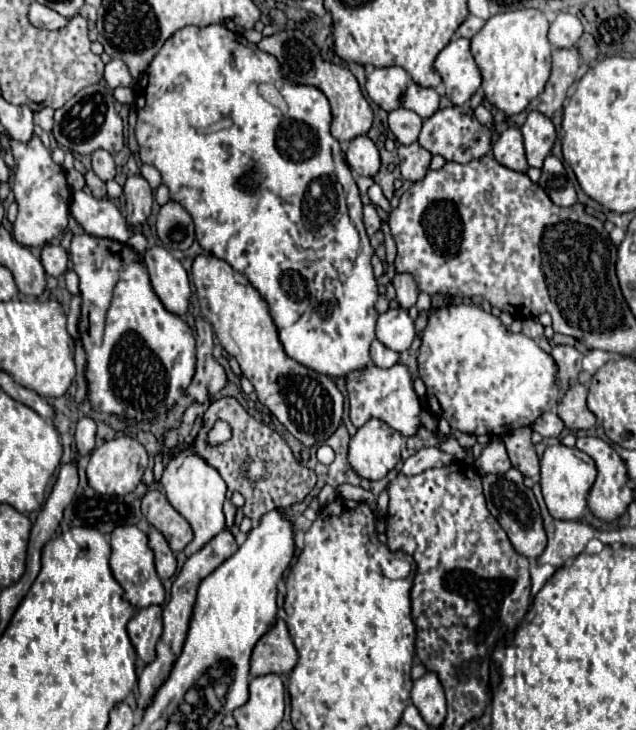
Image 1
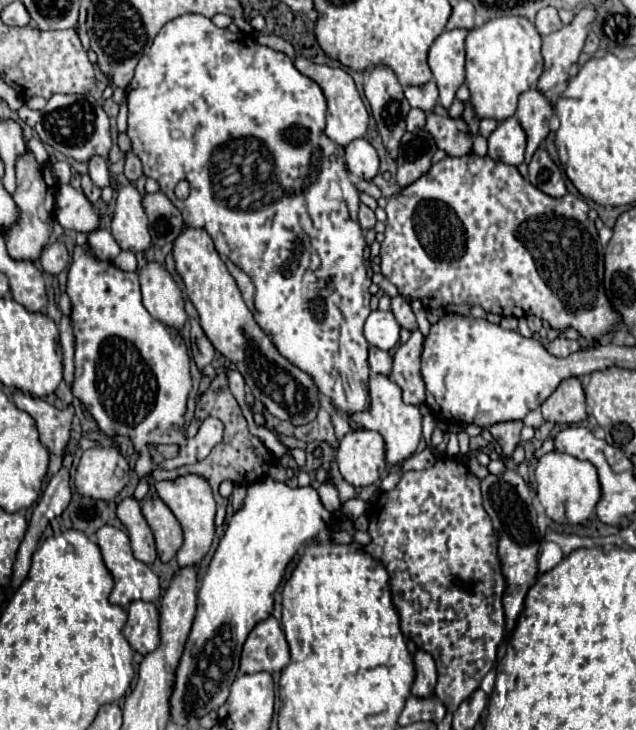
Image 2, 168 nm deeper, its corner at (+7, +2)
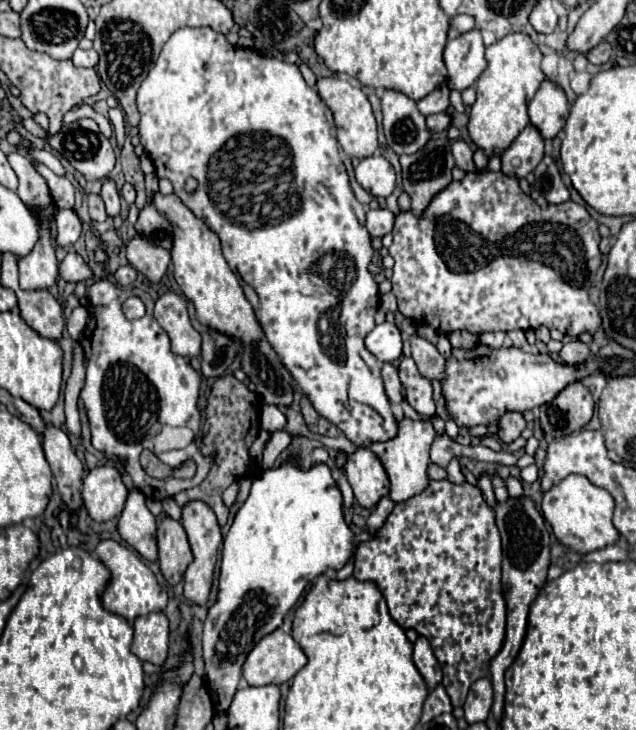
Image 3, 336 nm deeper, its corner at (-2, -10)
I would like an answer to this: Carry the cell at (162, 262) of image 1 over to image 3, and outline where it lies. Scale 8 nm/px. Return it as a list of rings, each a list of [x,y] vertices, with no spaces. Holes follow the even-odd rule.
[[[164,292],[154,304],[154,318],[168,332],[176,354],[186,358],[200,354],[200,334],[190,324],[186,300],[182,296]]]

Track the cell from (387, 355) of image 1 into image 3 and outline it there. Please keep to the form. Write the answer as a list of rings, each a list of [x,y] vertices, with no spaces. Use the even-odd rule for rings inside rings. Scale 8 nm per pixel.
[[[384,364],[382,366],[382,380],[384,380],[384,388],[386,388],[386,394],[392,402],[396,404],[402,404],[404,398],[402,398],[402,384],[400,384],[400,378],[398,378],[398,370],[394,368],[394,364]]]

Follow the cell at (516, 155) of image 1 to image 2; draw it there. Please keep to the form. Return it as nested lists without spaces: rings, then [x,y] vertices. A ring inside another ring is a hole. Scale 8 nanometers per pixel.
[[[517,118],[503,120],[489,136],[489,156],[497,162],[519,166],[525,156],[525,130]]]

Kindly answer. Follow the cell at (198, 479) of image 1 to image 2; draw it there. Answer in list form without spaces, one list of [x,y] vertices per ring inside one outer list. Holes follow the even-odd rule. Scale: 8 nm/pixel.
[[[181,476],[175,480],[165,480],[165,482],[157,482],[157,496],[171,508],[171,512],[175,514],[175,518],[179,520],[181,528],[183,528],[183,536],[185,542],[177,552],[177,562],[181,568],[185,566],[195,566],[203,560],[203,556],[209,552],[213,536],[215,536],[215,500],[211,494],[209,484],[201,478],[201,476]]]

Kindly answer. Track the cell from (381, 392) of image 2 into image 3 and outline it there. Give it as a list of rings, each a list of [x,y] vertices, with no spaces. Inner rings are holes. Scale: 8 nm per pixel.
[[[402,418],[398,420],[398,432],[394,438],[386,442],[372,442],[370,450],[382,460],[388,476],[390,476],[390,498],[394,502],[404,502],[416,492],[422,492],[428,486],[428,476],[426,468],[430,464],[430,446],[434,442],[434,426],[430,420],[412,420],[412,418]]]

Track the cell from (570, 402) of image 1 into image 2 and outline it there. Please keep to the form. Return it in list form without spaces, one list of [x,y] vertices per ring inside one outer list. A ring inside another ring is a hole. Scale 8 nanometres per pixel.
[[[579,378],[563,380],[557,390],[541,404],[543,418],[553,424],[577,424],[587,418],[585,394]]]

